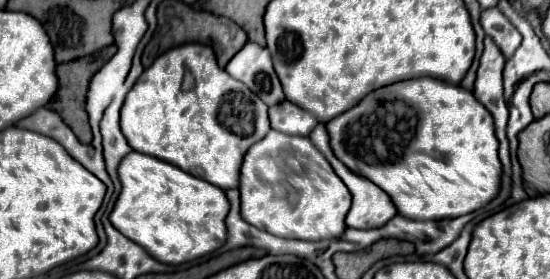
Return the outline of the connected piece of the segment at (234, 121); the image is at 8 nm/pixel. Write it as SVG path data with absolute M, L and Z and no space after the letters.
M186 43L156 57L154 63L140 75L136 87L132 87L132 91L126 95L120 113L120 127L134 151L172 163L182 171L226 191L238 187L242 159L246 151L270 131L270 121L266 103L262 103L258 95L252 95L244 83L232 79L218 67L212 47L202 43Z

